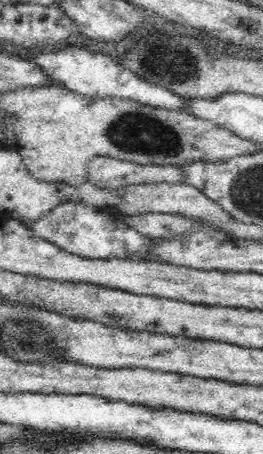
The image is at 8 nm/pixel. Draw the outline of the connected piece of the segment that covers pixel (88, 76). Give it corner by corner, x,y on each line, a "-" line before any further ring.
66,48
54,54
42,54
36,58
37,66
46,71
53,82
58,82
68,90
79,92
87,97
122,97
140,103
151,105
152,108
175,109
178,112
185,110
186,98
174,94
167,88
149,83
148,80
136,76
124,66
118,66
112,58
104,54
90,54
86,50

